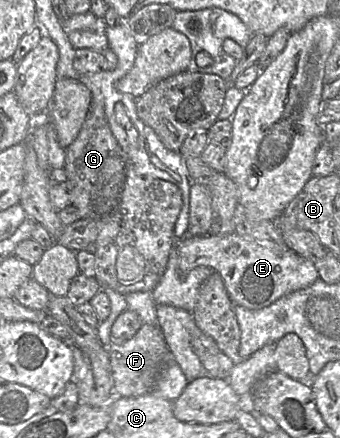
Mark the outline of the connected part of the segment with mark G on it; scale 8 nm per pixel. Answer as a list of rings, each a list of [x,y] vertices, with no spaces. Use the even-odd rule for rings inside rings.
[[[94,98],[76,139],[65,148],[64,171],[71,183],[72,206],[80,211],[82,219],[92,219],[97,225],[94,277],[102,290],[113,289],[125,296],[133,292],[152,292],[178,241],[175,224],[182,207],[179,187],[136,171],[110,129],[104,102]],[[125,245],[135,247],[145,261],[144,272],[132,281],[119,279],[116,271],[118,253]]]

